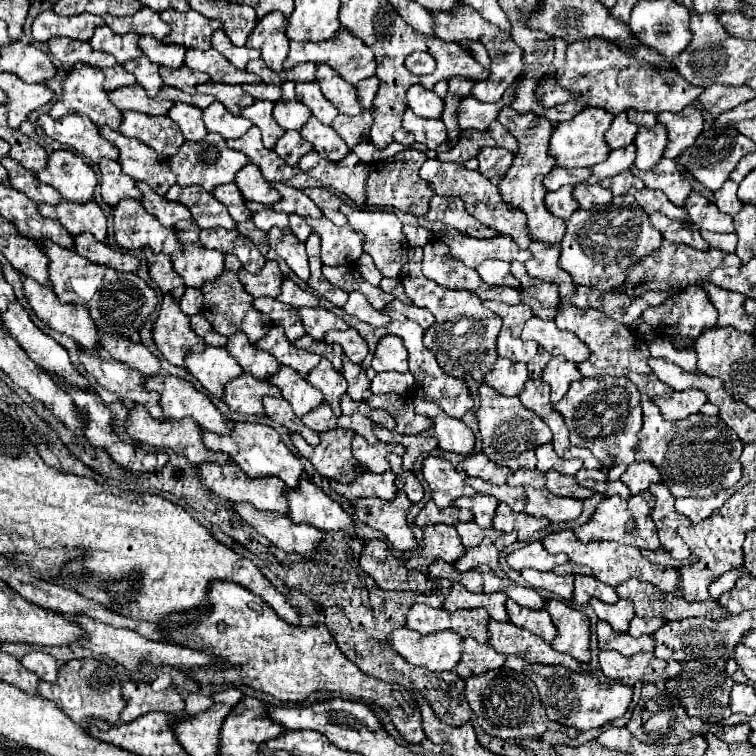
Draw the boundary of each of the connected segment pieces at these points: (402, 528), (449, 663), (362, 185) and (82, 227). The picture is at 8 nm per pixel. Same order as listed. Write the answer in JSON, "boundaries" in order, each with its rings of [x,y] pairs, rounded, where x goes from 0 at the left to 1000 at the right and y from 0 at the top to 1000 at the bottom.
{"boundaries":[[[[526,649],[521,663],[474,660],[468,668],[471,684],[479,692],[489,694],[492,700],[505,702],[519,718],[519,724],[526,729],[540,729],[553,724],[553,716],[548,713],[548,705],[537,692],[537,681],[542,671],[545,665],[534,655],[534,649]]],[[[532,829],[519,835],[516,853],[537,874],[545,874],[545,880],[556,880],[569,888],[598,888],[611,869],[611,843],[601,835],[556,840]]],[[[410,200],[394,213],[394,221],[397,226],[418,237],[426,247],[455,255],[471,271],[479,271],[484,266],[484,237],[489,221],[487,216],[476,213],[466,200],[447,216],[418,205],[418,200]]],[[[82,266],[77,271],[50,271],[53,284],[79,292],[95,311],[122,308],[130,319],[140,319],[140,287],[127,266],[103,271]]]]}

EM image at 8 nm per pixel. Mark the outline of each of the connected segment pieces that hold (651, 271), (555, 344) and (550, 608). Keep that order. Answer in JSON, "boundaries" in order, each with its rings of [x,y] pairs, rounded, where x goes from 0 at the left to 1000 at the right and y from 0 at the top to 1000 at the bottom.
{"boundaries":[[[[876,319],[876,327],[873,332],[852,340],[847,348],[841,348],[833,361],[831,361],[831,369],[828,374],[815,382],[815,388],[825,388],[825,390],[833,390],[833,393],[841,393],[841,390],[849,390],[854,385],[884,385],[884,382],[897,382],[897,380],[910,380],[926,369],[934,369],[942,356],[947,353],[979,353],[981,345],[974,335],[958,335],[958,332],[950,332],[950,329],[934,329],[934,332],[923,332],[918,327],[910,327],[910,324],[894,324],[894,321],[886,321],[886,319]]],[[[712,419],[698,422],[690,438],[690,448],[709,451],[728,470],[741,470],[757,480],[770,480],[778,475],[778,459],[754,438],[743,438],[733,425],[717,425]]],[[[725,795],[722,808],[730,816],[730,824],[738,832],[738,843],[733,845],[730,856],[741,864],[751,864],[759,872],[778,877],[780,874],[780,821],[778,816],[743,798],[743,795]]]]}

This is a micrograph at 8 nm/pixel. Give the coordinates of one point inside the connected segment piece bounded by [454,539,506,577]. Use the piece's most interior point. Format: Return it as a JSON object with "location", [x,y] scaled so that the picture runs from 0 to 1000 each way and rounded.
{"location":[643,733]}

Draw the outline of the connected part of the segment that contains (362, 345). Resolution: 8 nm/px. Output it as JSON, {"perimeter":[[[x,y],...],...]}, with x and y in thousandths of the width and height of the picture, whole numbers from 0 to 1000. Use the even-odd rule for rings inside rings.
{"perimeter":[[[458,435],[452,440],[447,440],[450,446],[444,446],[444,451],[434,451],[434,454],[450,454],[455,467],[460,470],[460,475],[466,480],[479,480],[481,472],[487,470],[487,454],[481,446],[476,446],[476,440],[471,435]]]}

